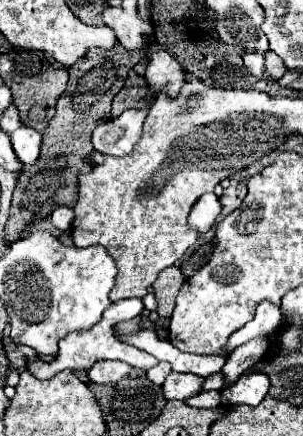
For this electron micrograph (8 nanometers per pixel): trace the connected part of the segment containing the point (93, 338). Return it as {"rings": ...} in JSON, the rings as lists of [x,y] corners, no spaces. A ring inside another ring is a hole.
{"rings":[[[122,299],[122,301],[116,301],[116,303],[112,303],[106,311],[104,311],[104,315],[102,315],[102,319],[96,323],[96,325],[92,325],[90,329],[86,329],[86,331],[74,331],[74,333],[70,333],[70,335],[66,335],[62,341],[60,341],[60,351],[58,351],[58,357],[54,359],[54,361],[42,361],[42,359],[26,359],[26,367],[28,367],[28,371],[34,375],[34,377],[38,377],[38,379],[48,379],[48,377],[52,377],[52,375],[56,375],[56,373],[60,373],[60,371],[64,371],[64,369],[90,369],[96,361],[102,361],[102,359],[118,359],[118,361],[124,361],[124,363],[130,363],[132,367],[140,367],[140,369],[150,369],[150,367],[154,367],[158,361],[152,357],[152,355],[148,355],[148,353],[144,353],[144,351],[140,351],[140,349],[136,349],[136,347],[132,347],[132,345],[126,345],[126,343],[122,343],[118,337],[116,337],[116,333],[114,333],[114,325],[116,323],[120,323],[120,321],[124,321],[124,319],[134,319],[134,317],[138,317],[140,315],[140,311],[144,309],[144,305],[142,305],[142,299]]]}

